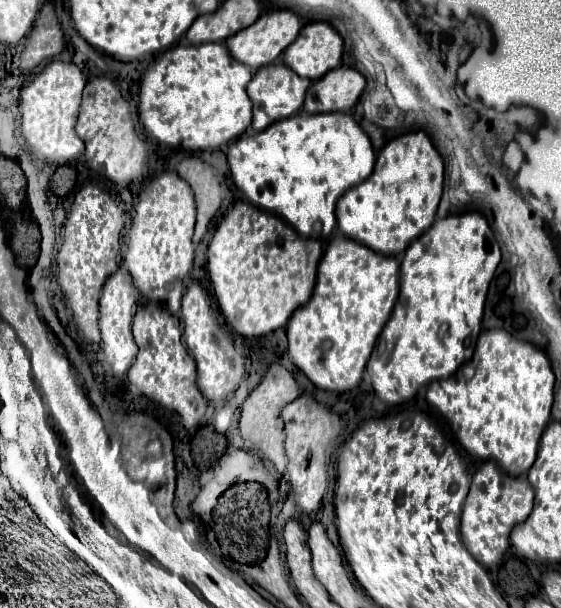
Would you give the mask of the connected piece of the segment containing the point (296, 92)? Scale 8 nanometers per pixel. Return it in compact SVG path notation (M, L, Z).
M268 64L268 66L262 66L252 82L248 84L248 96L254 104L254 116L252 116L252 128L256 132L264 130L266 126L282 120L282 118L288 118L292 114L296 114L304 102L304 96L306 96L306 90L310 86L310 80L306 78L300 78L298 74L294 74L288 66L284 64Z

